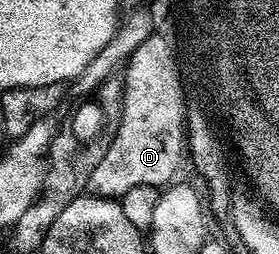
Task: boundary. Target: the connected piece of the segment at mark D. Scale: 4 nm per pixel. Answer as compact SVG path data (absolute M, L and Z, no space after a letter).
M149 35L123 66L124 102L120 105L120 122L116 125L116 134L111 134L108 149L102 155L102 163L90 171L87 192L94 197L118 199L131 191L133 187L155 185L164 187L173 180L180 160L186 157L186 130L184 91L180 81L178 57L172 54L172 45L164 35Z

